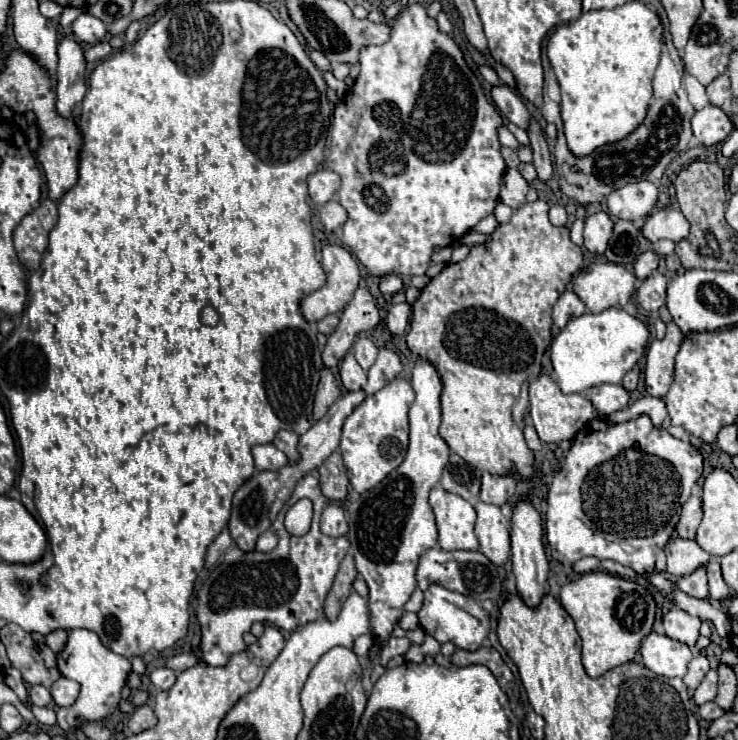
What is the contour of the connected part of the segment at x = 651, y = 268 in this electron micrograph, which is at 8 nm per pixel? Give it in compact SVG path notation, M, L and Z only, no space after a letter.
M647 250L635 262L635 276L643 280L643 278L651 276L657 270L657 266L659 266L659 256L653 250Z

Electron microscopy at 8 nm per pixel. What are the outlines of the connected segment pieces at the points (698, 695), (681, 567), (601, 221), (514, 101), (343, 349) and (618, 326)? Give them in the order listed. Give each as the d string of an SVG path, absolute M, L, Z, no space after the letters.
M709 670L707 676L703 678L703 682L695 688L693 698L701 706L705 702L711 702L715 698L715 694L717 694L717 672L715 670Z
M675 538L667 546L667 572L673 576L685 576L705 566L709 562L709 554L697 544L697 540Z
M601 210L601 212L587 216L583 238L585 238L585 248L589 252L603 254L611 234L613 234L613 218L609 216L609 212Z
M495 84L495 86L491 86L489 96L491 96L491 100L495 102L495 106L501 110L501 114L503 114L507 120L511 120L513 124L517 124L517 126L523 128L523 130L527 128L531 114L529 114L529 110L525 108L525 104L521 102L521 98L519 98L509 86L505 86L505 84Z
M359 286L351 302L345 306L339 326L327 340L327 346L323 350L325 366L337 366L343 360L343 356L351 350L357 334L375 328L379 320L381 318L379 318L377 302L371 290L367 286Z
M607 308L599 314L585 312L583 316L571 318L567 326L553 338L553 344L551 344L551 362L553 362L561 390L565 394L571 394L571 392L581 392L585 388L593 388L599 384L619 384L625 372L631 370L635 362L645 354L647 338L649 338L649 330L645 328L645 324L621 308Z

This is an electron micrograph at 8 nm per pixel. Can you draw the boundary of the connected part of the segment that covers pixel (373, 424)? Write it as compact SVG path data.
M395 378L383 390L371 394L365 402L361 402L345 420L339 448L347 468L347 478L359 494L375 488L389 472L393 472L403 462L409 438L407 412L413 400L415 392L411 384L403 378Z

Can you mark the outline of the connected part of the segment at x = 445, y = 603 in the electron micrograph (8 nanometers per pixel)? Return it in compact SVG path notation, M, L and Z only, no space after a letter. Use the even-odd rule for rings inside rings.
M431 584L431 588L427 588L423 608L419 610L417 616L419 616L421 628L425 630L425 634L433 636L441 644L453 642L457 648L463 648L463 650L479 648L481 642L489 634L489 614L473 598L463 596L459 592L445 590L439 584Z

